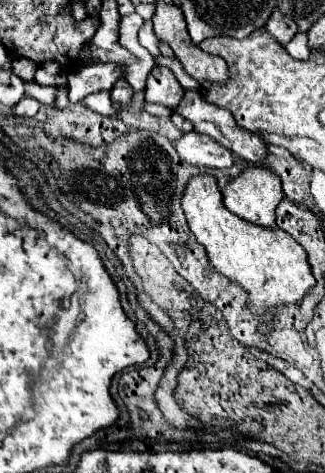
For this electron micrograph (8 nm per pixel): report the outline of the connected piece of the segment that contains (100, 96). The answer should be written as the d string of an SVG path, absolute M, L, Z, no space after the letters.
M93 92L93 94L85 96L85 104L87 104L93 112L97 112L97 114L101 114L101 116L119 118L119 112L115 112L113 106L111 106L113 102L111 102L111 98L109 98L109 92Z

